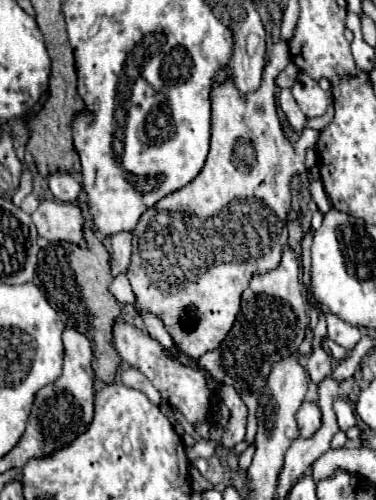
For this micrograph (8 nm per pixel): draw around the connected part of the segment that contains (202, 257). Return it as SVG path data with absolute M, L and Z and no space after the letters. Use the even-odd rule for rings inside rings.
M276 41L272 43L270 47L270 53L268 53L268 61L266 61L266 67L264 67L264 77L262 77L262 85L260 89L252 91L252 93L246 93L246 95L240 95L240 91L236 89L234 81L232 79L226 79L224 83L220 85L214 85L212 87L212 93L210 93L210 101L212 101L212 139L210 139L210 153L208 153L208 159L206 159L206 165L202 167L202 171L188 183L184 185L184 189L178 189L176 193L170 193L168 197L162 197L154 211L150 209L148 213L142 215L136 231L132 231L132 263L126 271L126 277L132 285L132 291L136 295L136 307L144 309L144 311L152 311L156 313L168 333L174 337L174 341L180 345L180 349L190 355L192 359L198 359L202 357L204 353L216 349L224 337L228 335L228 331L232 329L234 325L234 319L240 311L240 297L242 297L242 291L248 287L248 281L254 273L262 273L262 271L268 271L268 269L274 269L278 267L280 263L280 255L286 247L286 241L288 241L288 229L286 229L286 213L290 209L290 201L292 201L292 193L290 193L290 183L292 183L292 177L298 175L298 173L304 173L304 155L306 155L309 149L316 147L316 141L318 141L318 131L305 127L296 143L290 143L282 131L282 125L280 125L280 119L278 119L278 113L276 113L276 101L274 101L274 93L276 93L276 85L274 85L274 79L280 71L286 69L286 65L290 63L290 51L288 51L288 43L286 41ZM166 211L170 213L186 213L186 215L192 215L192 219L166 219ZM188 311L194 311L196 313L196 321L190 325L188 321Z

